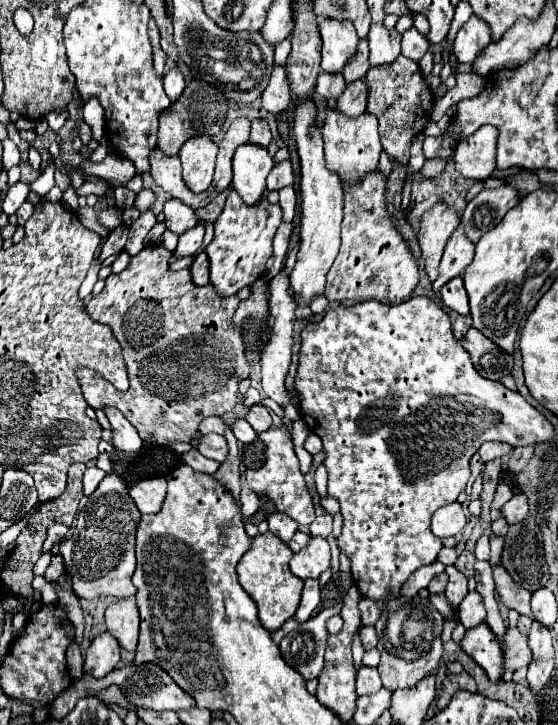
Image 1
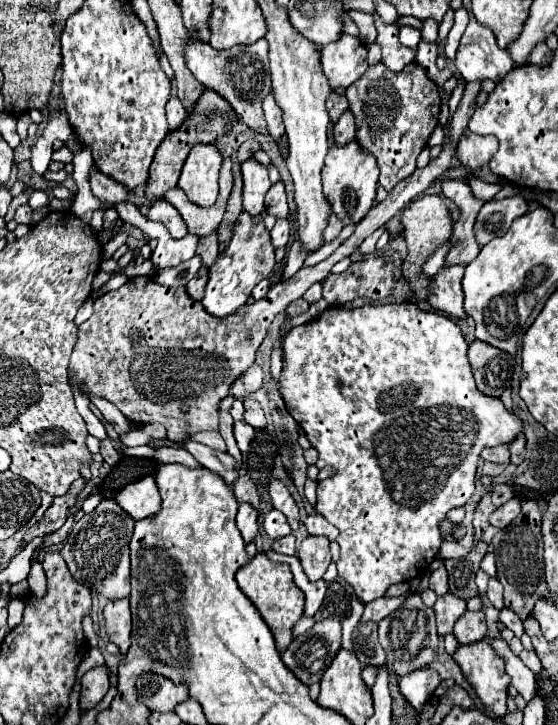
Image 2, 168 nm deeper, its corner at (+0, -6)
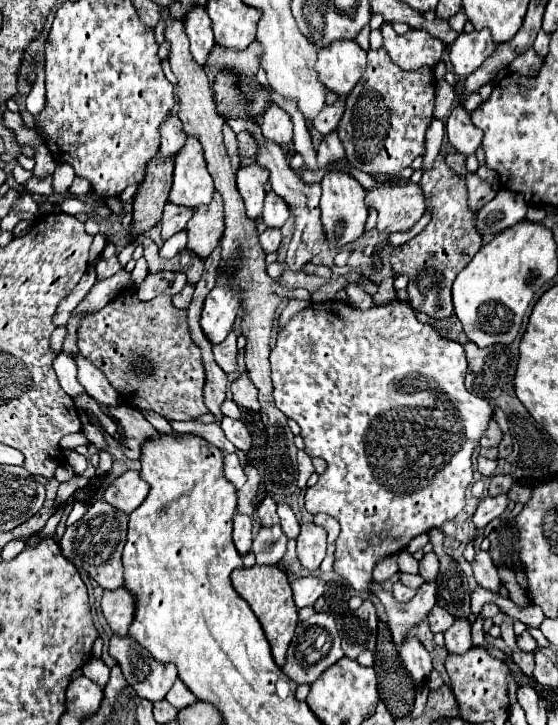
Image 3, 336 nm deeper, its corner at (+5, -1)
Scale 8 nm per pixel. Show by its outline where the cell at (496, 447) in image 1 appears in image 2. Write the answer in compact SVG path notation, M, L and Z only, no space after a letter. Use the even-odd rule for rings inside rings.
M507 446L485 448L481 452L481 458L487 460L487 462L495 462L495 464L509 464L509 448Z

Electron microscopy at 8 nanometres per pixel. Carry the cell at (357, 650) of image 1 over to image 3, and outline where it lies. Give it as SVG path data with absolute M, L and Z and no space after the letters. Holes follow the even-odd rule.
M398 553L384 558L374 568L374 579L386 581L399 571L397 559Z

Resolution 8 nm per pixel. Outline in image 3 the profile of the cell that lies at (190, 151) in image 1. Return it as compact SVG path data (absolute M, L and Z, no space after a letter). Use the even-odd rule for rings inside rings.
M188 137L186 145L174 159L174 185L170 191L170 203L184 207L198 207L212 201L214 183L206 171L202 145L198 139Z

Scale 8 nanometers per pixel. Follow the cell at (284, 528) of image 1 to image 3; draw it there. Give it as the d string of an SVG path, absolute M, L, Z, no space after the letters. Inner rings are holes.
M266 497L258 505L258 519L262 525L278 525L278 513L276 513L276 501L272 497Z

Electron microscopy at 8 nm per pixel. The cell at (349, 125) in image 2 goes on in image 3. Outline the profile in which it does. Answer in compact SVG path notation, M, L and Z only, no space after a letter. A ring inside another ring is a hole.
M330 133L324 137L324 141L320 143L320 149L316 153L316 161L318 161L318 167L324 169L328 167L330 163L338 163L344 159L344 147L338 139L338 133Z

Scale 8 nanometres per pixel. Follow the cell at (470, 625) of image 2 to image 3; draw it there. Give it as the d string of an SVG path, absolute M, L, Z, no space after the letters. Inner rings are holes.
M456 619L454 625L444 633L444 637L446 637L448 653L462 655L472 647L472 643L470 643L470 623L466 619Z

